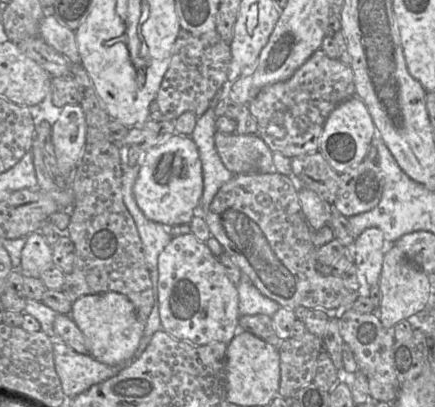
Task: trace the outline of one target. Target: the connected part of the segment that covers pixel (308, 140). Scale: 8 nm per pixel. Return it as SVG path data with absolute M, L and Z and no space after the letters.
M320 48L312 54L290 79L263 88L248 106L257 121L258 135L269 149L273 153L280 152L292 159L318 151L320 137L328 116L338 105L355 95L352 67L343 64L339 59L330 59Z

